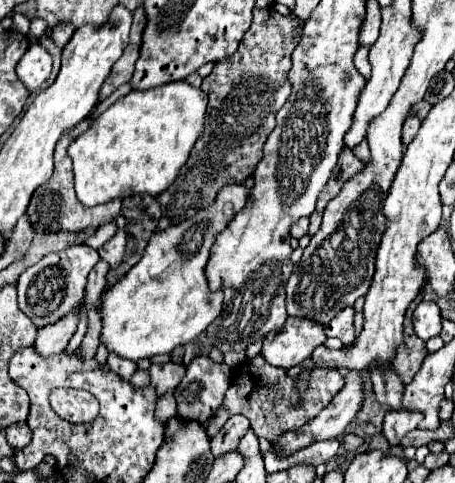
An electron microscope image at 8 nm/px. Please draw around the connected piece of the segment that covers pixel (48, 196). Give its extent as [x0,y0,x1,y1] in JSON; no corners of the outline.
[27,119,121,231]

